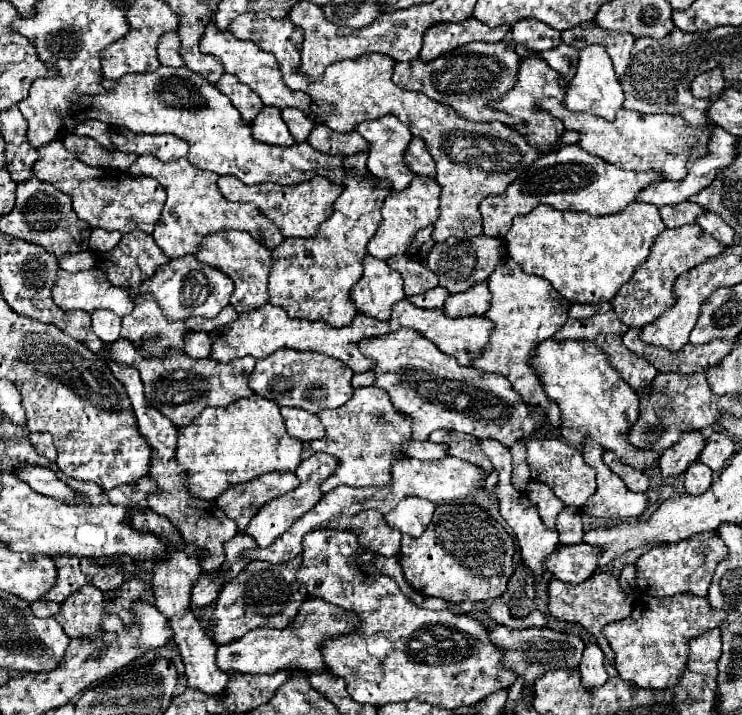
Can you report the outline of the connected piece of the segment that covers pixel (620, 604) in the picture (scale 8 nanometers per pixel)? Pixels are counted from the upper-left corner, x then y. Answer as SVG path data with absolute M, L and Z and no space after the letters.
M593 573L587 581L583 581L579 585L571 585L571 583L553 579L551 587L549 587L549 613L557 619L583 625L589 633L595 635L595 639L599 641L599 647L605 651L607 659L613 659L613 653L601 633L601 627L607 623L619 621L621 617L627 617L631 613L631 609L633 609L631 597L627 597L623 593L623 589L619 587L619 581L609 573Z

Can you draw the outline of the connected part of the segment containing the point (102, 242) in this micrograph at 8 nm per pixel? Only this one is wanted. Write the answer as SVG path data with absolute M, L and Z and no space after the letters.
M93 229L89 247L91 247L95 253L109 253L111 249L115 249L115 245L117 245L119 239L121 239L121 233L119 233L119 231Z

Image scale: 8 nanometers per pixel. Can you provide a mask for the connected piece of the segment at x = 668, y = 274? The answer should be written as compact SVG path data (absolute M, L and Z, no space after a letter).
M693 223L693 225L683 225L679 229L665 229L663 233L659 233L651 245L651 253L645 259L645 263L641 263L633 277L619 289L619 293L615 295L613 303L613 311L617 313L617 317L621 319L621 323L625 323L627 327L643 327L647 323L651 323L653 319L657 319L669 305L673 305L673 281L679 273L691 269L693 265L699 265L711 257L717 257L725 251L723 245L719 245L713 237L705 235L705 231Z

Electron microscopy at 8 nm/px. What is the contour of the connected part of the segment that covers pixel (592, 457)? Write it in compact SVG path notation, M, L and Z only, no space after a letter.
M587 441L581 451L587 465L595 467L597 471L597 491L587 501L587 505L583 505L583 511L587 515L603 519L623 519L633 517L633 513L643 513L649 507L645 493L631 493L625 483L603 463L601 445Z

